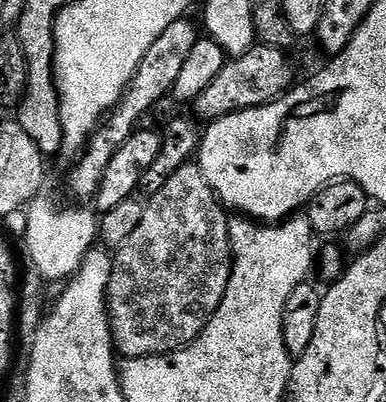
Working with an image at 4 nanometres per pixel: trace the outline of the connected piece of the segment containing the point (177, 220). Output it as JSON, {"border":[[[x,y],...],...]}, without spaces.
{"border":[[[196,162],[183,165],[183,169],[178,169],[167,181],[167,185],[163,185],[163,189],[159,189],[159,193],[148,196],[143,221],[139,221],[135,233],[131,233],[131,237],[127,237],[127,241],[123,241],[123,245],[116,248],[113,255],[113,272],[111,273],[109,288],[105,293],[109,327],[113,330],[113,345],[124,358],[134,359],[135,357],[151,357],[152,355],[169,355],[172,351],[178,351],[180,347],[185,347],[191,341],[195,341],[199,337],[199,333],[203,333],[203,329],[211,321],[215,309],[219,309],[219,301],[223,301],[223,297],[227,293],[227,281],[231,277],[233,250],[229,240],[229,221],[230,216],[227,214],[225,204],[217,198],[217,195],[211,189],[211,185],[207,183],[207,177],[203,177],[203,169]]]}

